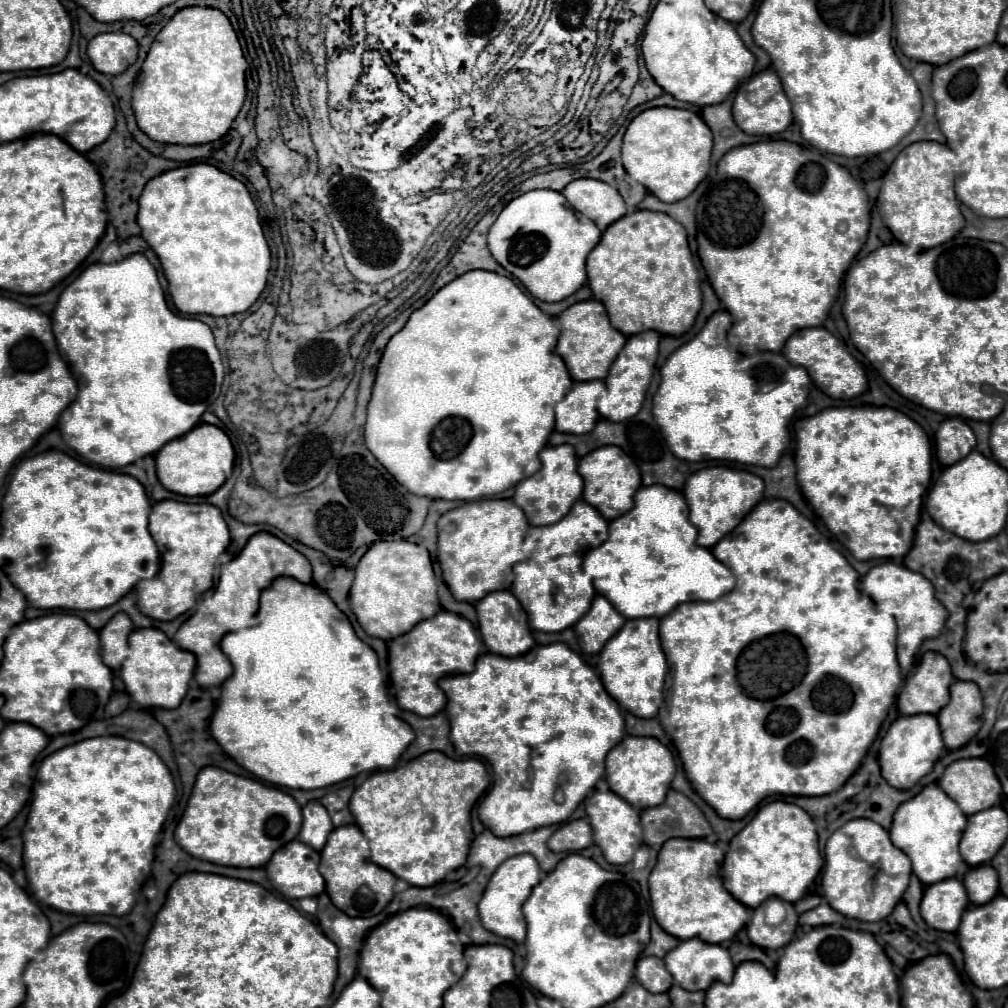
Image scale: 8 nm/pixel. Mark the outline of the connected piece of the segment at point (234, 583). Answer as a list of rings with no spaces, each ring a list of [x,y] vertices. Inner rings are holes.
[[[260,531],[248,539],[244,549],[226,565],[220,567],[220,577],[214,593],[200,601],[196,613],[180,625],[174,635],[177,645],[184,645],[196,656],[194,679],[199,687],[220,686],[226,677],[233,673],[233,667],[228,655],[220,649],[220,643],[226,633],[234,633],[240,629],[252,629],[252,619],[258,611],[258,597],[264,587],[270,585],[274,577],[294,577],[302,583],[312,583],[312,567],[310,561],[298,553],[294,547],[284,543],[272,533]],[[214,665],[214,667],[212,667]],[[214,675],[214,677],[212,677]],[[222,677],[222,679],[220,679]]]

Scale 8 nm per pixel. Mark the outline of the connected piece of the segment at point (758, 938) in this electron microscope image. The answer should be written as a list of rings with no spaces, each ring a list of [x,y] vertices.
[[[788,903],[786,919],[776,927],[766,925],[764,909],[756,907],[756,909],[752,909],[752,919],[748,923],[748,937],[754,945],[758,945],[762,949],[778,949],[792,941],[796,925],[798,925],[798,913],[794,911],[794,907],[790,903]]]

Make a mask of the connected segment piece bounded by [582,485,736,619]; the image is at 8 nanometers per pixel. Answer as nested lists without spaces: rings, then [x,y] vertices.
[[[664,485],[640,487],[632,511],[610,521],[610,537],[584,555],[582,569],[592,577],[596,593],[604,595],[626,619],[664,617],[686,601],[714,601],[726,595],[736,577],[710,549],[696,543],[696,527],[688,521],[682,493]]]

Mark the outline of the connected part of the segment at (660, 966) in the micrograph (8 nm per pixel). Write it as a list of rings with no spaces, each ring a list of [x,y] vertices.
[[[642,957],[636,963],[634,979],[642,983],[650,993],[664,993],[674,985],[672,975],[668,975],[664,961],[658,957]]]

